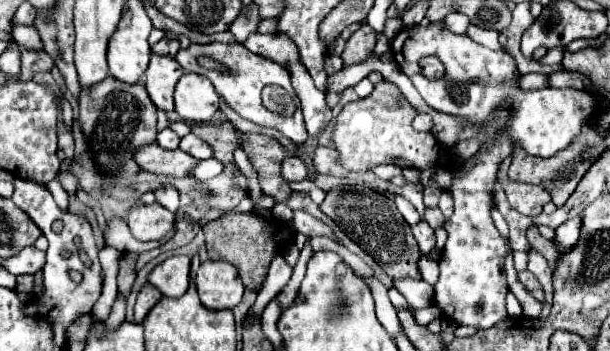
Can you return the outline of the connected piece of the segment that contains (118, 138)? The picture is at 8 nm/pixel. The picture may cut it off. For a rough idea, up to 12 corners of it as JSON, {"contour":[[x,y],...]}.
{"contour":[[110,75],[80,93],[96,161],[128,185],[130,151],[156,139],[144,85]]}

